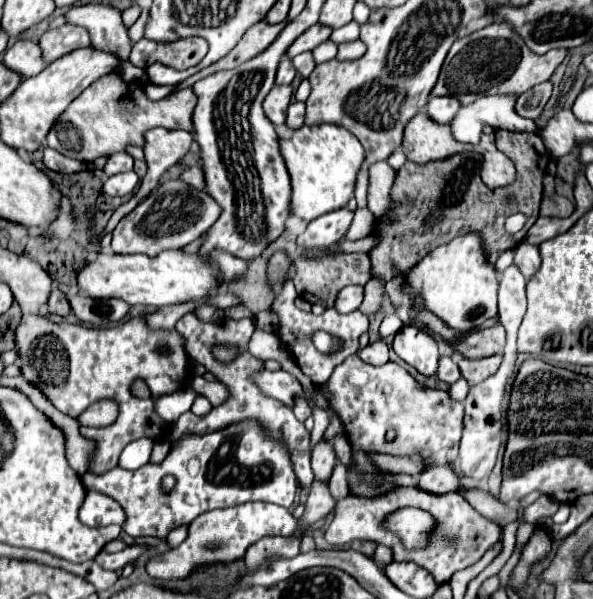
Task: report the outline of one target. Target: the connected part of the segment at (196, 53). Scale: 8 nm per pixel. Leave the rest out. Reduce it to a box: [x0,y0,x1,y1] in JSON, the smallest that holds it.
[131,36,207,70]

